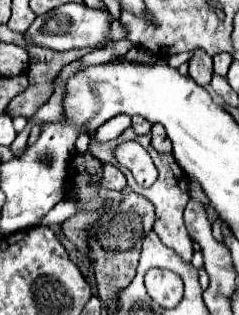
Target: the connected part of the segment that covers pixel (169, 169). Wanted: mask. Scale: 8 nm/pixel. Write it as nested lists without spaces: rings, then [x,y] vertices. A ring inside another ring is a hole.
[[[132,128],[124,130],[116,140],[112,140],[112,142],[108,142],[108,144],[106,144],[106,142],[98,142],[98,140],[96,140],[96,134],[92,132],[92,134],[90,134],[90,146],[88,146],[88,150],[90,150],[92,156],[96,156],[98,160],[102,160],[104,164],[112,164],[120,169],[126,176],[127,185],[130,186],[136,194],[142,194],[144,198],[148,198],[148,200],[154,204],[154,208],[156,208],[154,232],[156,232],[156,234],[160,236],[160,240],[162,240],[168,248],[172,248],[184,262],[192,262],[192,252],[194,252],[194,250],[192,250],[192,240],[190,240],[188,230],[186,230],[184,220],[182,220],[182,212],[184,212],[184,208],[186,208],[186,204],[188,204],[188,200],[190,200],[190,196],[188,196],[188,180],[184,182],[184,172],[182,172],[182,168],[178,168],[178,164],[174,162],[174,156],[172,156],[172,154],[160,154],[160,152],[156,152],[156,150],[150,146],[150,136],[138,136]],[[122,140],[136,140],[136,142],[140,142],[140,144],[148,150],[148,154],[152,156],[152,160],[154,160],[154,164],[156,164],[156,168],[158,168],[158,180],[156,180],[150,188],[138,186],[136,180],[134,180],[134,176],[132,176],[132,172],[116,162],[116,158],[112,156],[112,148],[118,146]]]

